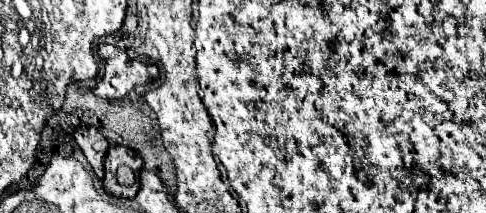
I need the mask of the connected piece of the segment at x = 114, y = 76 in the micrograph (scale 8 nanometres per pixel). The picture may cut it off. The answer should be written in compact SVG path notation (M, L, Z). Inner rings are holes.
M111 44L99 46L103 60L103 78L91 88L99 98L123 98L129 90L149 82L149 64L131 58L125 50Z

